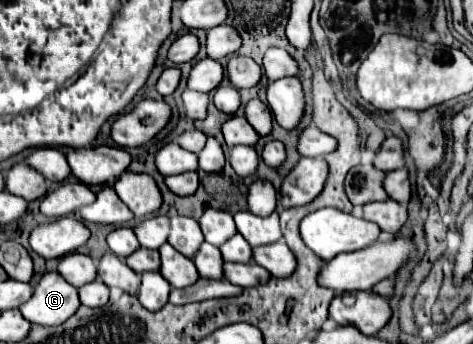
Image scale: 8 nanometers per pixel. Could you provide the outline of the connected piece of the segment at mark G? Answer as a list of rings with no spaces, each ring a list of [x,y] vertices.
[[[54,271],[42,277],[32,299],[20,307],[20,313],[24,313],[24,317],[36,325],[54,327],[70,319],[78,307],[78,289]]]

